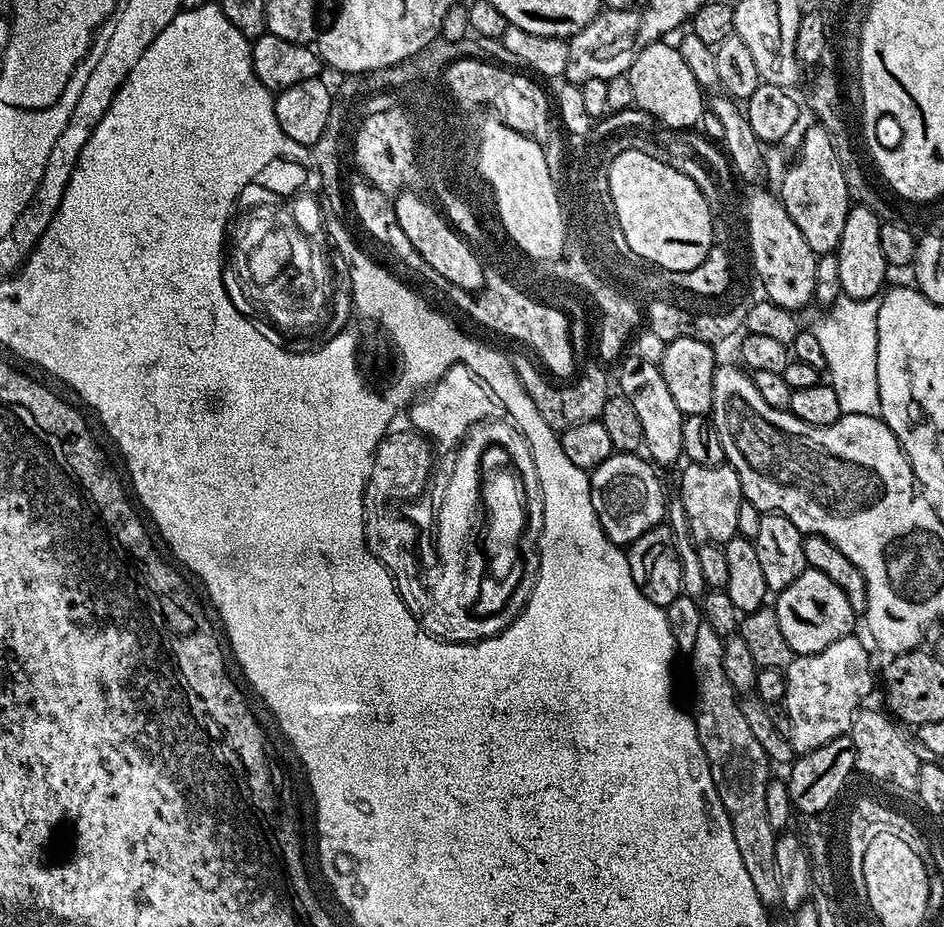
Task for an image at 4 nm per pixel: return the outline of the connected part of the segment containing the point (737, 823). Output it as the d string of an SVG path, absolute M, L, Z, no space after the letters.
M702 618L698 624L694 650L688 653L692 686L690 715L698 730L699 742L706 754L715 788L731 820L734 842L749 872L750 882L754 883L754 890L764 907L777 907L782 901L775 859L778 834L770 826L766 813L766 786L772 779L772 763L742 714L738 694L723 669L723 653L723 637L715 634L710 624Z

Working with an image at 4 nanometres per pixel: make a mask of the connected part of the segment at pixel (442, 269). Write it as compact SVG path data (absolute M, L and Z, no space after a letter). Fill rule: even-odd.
M409 190L395 197L395 213L398 224L406 233L406 238L410 239L414 248L422 254L422 258L429 263L430 267L446 278L451 287L471 292L478 291L484 285L484 269L479 258L462 235L443 216L443 213L435 205L430 206L425 200L427 199L423 195Z

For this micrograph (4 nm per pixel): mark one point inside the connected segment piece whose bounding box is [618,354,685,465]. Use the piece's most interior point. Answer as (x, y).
(641, 382)

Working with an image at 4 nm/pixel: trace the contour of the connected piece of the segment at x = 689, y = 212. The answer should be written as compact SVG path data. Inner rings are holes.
M626 150L609 160L609 188L622 233L634 253L665 273L689 272L714 247L711 208L693 177L680 173L671 162L642 150Z

